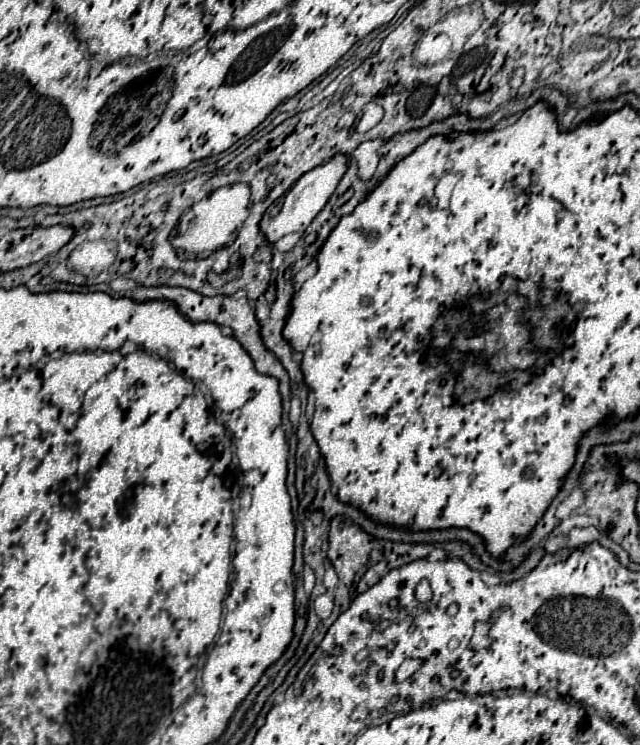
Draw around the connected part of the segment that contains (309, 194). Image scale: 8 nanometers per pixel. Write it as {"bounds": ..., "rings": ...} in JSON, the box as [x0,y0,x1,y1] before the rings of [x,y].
{"bounds":[261,153,349,243],"rings":[[[337,153],[333,155],[327,163],[321,163],[317,167],[313,167],[311,171],[307,171],[305,175],[301,175],[293,185],[291,189],[281,197],[281,201],[277,199],[263,215],[261,219],[261,231],[265,233],[265,237],[275,243],[277,239],[293,233],[293,231],[305,231],[309,227],[309,223],[317,217],[317,213],[325,207],[325,203],[329,201],[329,197],[333,195],[333,191],[337,189],[341,177],[345,175],[347,171],[347,165],[349,165],[349,159],[347,155],[343,153]]]}

